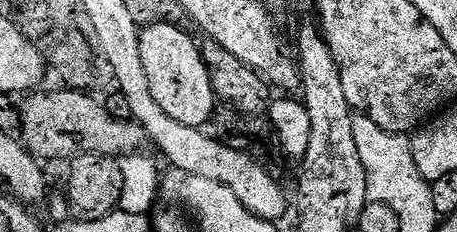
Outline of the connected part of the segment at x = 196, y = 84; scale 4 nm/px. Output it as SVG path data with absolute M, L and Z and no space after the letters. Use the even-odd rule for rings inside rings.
M154 23L149 26L150 29L144 33L144 60L147 70L150 74L150 89L154 92L154 97L176 119L185 125L195 127L205 126L205 121L214 113L214 101L216 94L214 92L214 78L210 75L210 67L204 53L198 50L198 45L174 23Z

